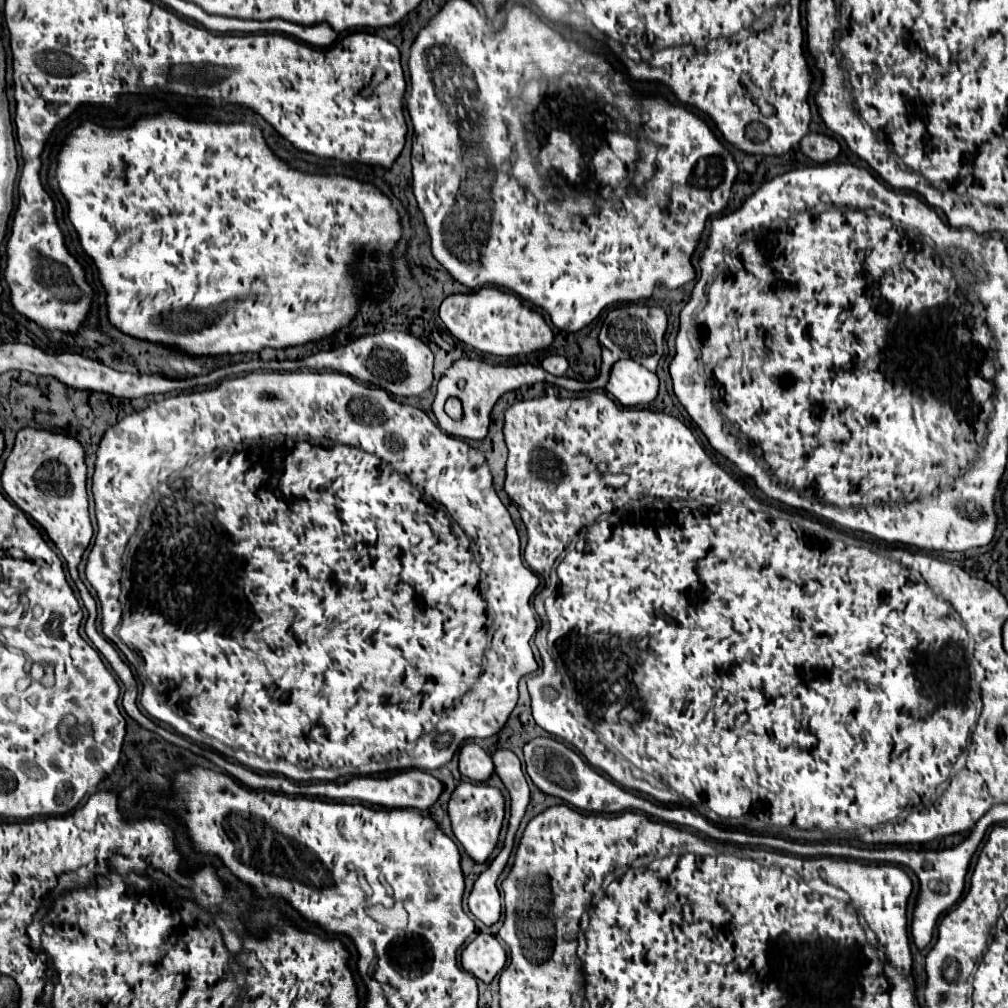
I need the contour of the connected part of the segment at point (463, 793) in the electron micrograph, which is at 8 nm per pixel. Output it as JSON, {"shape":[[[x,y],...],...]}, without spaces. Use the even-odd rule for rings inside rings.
{"shape":[[[462,781],[448,803],[448,817],[452,823],[452,831],[464,851],[478,863],[484,863],[496,847],[498,833],[504,821],[504,797],[496,787],[490,785],[474,785],[470,781]]]}

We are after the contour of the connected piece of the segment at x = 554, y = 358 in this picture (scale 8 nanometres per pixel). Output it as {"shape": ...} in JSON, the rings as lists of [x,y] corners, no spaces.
{"shape":[[[548,355],[548,357],[544,357],[542,367],[552,375],[564,375],[568,369],[568,361],[562,355]]]}

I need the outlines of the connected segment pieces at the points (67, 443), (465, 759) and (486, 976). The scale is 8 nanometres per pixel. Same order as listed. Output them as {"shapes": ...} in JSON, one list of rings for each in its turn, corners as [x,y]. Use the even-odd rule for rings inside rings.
{"shapes":[[[[26,427],[26,429],[18,431],[14,449],[12,449],[10,457],[6,459],[6,467],[2,471],[2,489],[24,513],[28,513],[48,533],[48,537],[54,541],[54,545],[60,549],[62,557],[66,559],[70,577],[74,579],[74,583],[80,591],[80,597],[84,601],[84,607],[90,613],[88,621],[86,621],[86,635],[90,637],[94,647],[108,659],[108,663],[112,665],[112,669],[116,671],[116,675],[120,677],[120,681],[126,687],[126,693],[124,693],[124,699],[122,699],[122,705],[124,705],[126,713],[132,719],[136,719],[136,723],[150,729],[152,733],[156,733],[164,739],[170,739],[170,735],[176,735],[176,733],[170,733],[168,729],[162,729],[160,725],[156,725],[148,715],[144,715],[138,709],[134,675],[132,675],[130,667],[120,659],[114,645],[98,631],[98,627],[96,627],[96,615],[98,615],[96,601],[88,593],[86,585],[82,583],[82,579],[78,575],[78,563],[82,561],[82,553],[92,539],[92,525],[90,525],[90,517],[88,517],[86,473],[88,473],[86,453],[84,453],[84,447],[80,445],[80,441],[76,437],[64,435],[64,433],[52,433],[52,431],[46,431],[46,429]]],[[[466,743],[460,749],[460,773],[464,777],[468,777],[470,781],[484,783],[490,779],[492,771],[494,771],[492,757],[482,747],[478,747],[476,743]]],[[[480,933],[464,951],[462,967],[474,977],[490,983],[506,965],[506,951],[496,937],[490,933]]]]}

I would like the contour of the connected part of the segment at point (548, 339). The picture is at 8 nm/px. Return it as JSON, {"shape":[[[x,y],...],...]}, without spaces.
{"shape":[[[482,287],[478,291],[452,293],[444,297],[440,305],[440,319],[456,339],[484,353],[502,357],[528,355],[532,351],[550,347],[554,341],[554,333],[544,321],[542,313],[524,305],[518,295],[496,287]]]}

